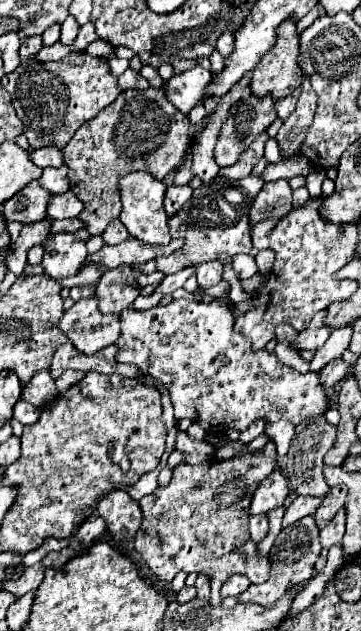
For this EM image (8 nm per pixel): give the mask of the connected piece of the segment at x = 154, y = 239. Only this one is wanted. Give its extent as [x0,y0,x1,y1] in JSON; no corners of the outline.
[119,173,171,245]

